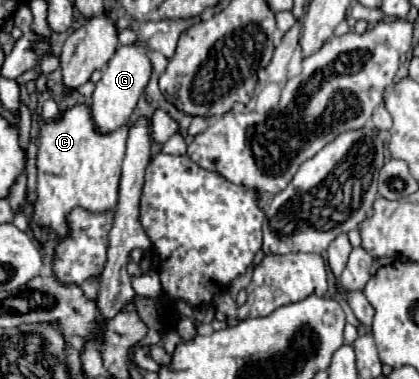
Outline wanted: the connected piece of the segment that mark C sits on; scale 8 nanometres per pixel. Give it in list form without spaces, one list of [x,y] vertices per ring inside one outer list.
[[[89,104],[67,108],[57,122],[45,124],[39,118],[39,152],[37,152],[37,200],[33,204],[35,222],[51,228],[57,238],[67,234],[65,216],[71,208],[83,206],[91,212],[105,212],[117,206],[121,164],[129,136],[129,124],[113,132],[99,132],[91,118]]]

